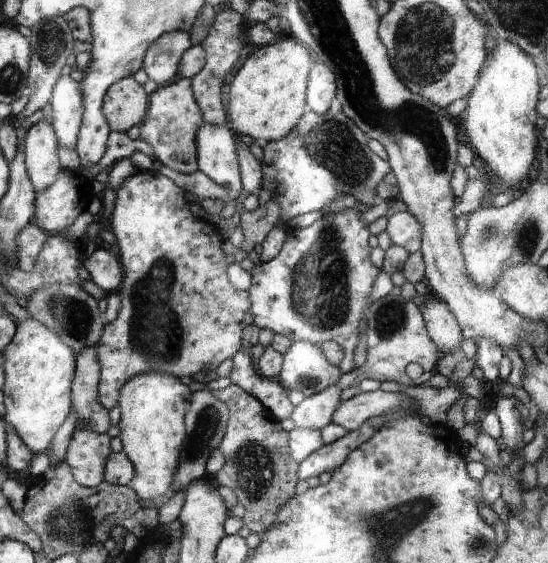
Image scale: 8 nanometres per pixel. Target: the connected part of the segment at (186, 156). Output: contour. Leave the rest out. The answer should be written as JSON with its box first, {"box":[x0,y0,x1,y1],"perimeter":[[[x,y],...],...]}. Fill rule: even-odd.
{"box":[139,77,205,175],"perimeter":[[[178,77],[168,85],[159,86],[153,93],[151,105],[148,109],[146,122],[140,124],[141,134],[139,139],[149,144],[154,155],[154,160],[159,160],[165,167],[176,172],[189,175],[199,170],[199,144],[197,134],[205,126],[203,112],[200,110],[199,101],[195,98],[192,90],[192,80],[186,77]]]}

